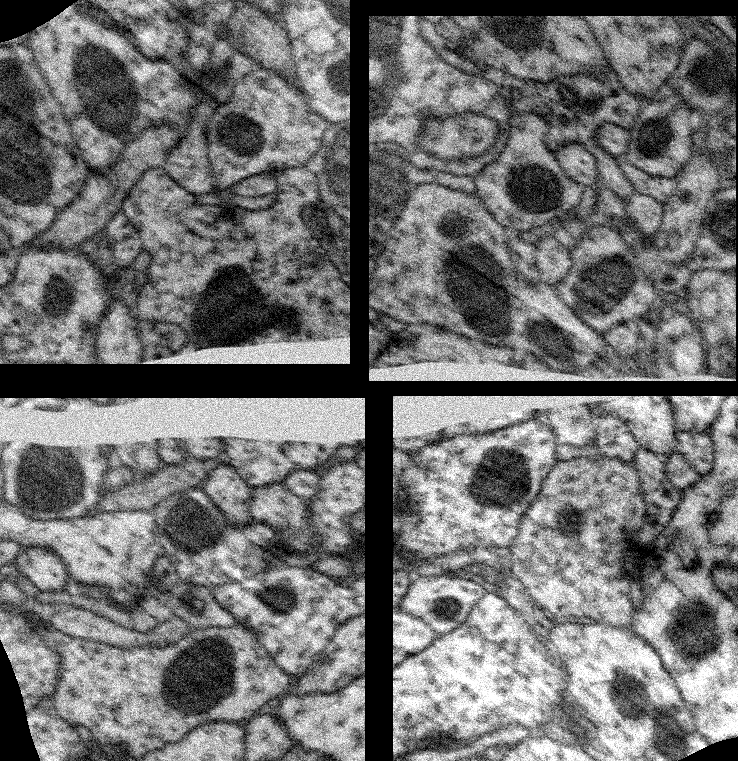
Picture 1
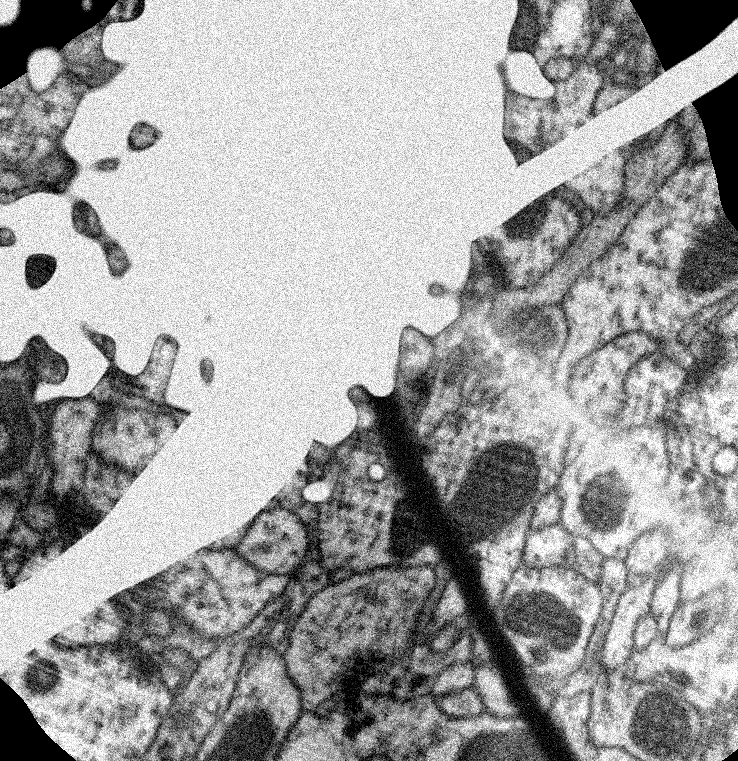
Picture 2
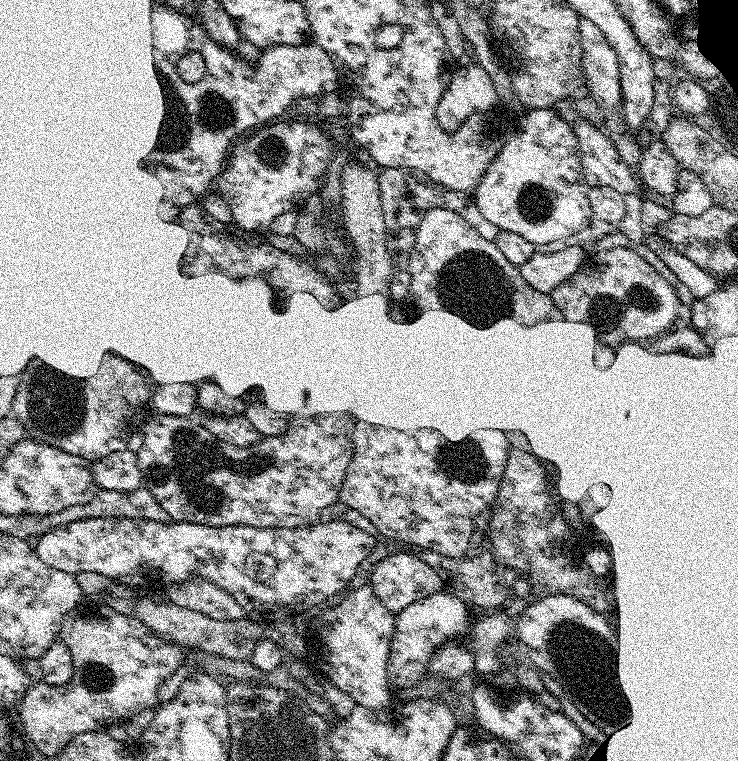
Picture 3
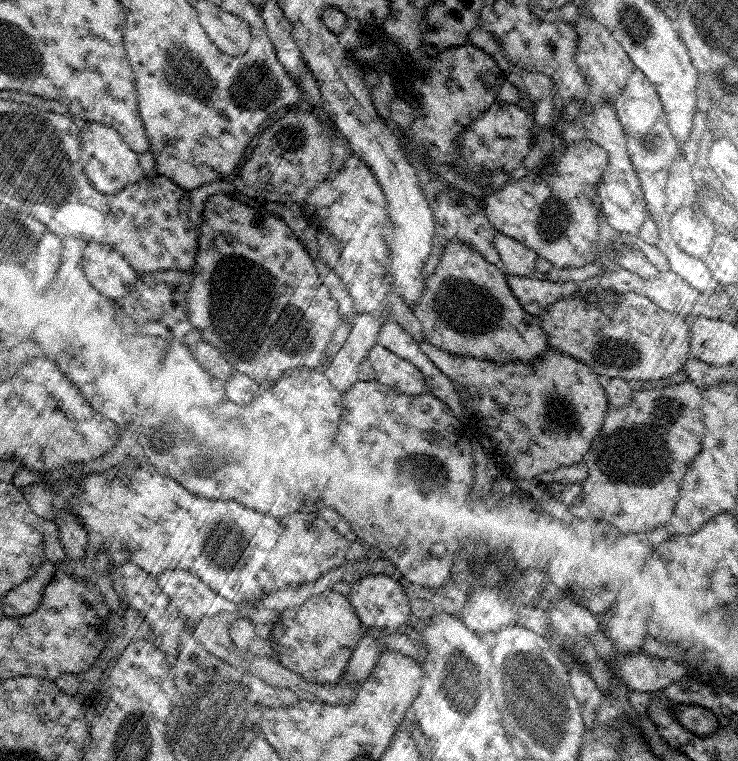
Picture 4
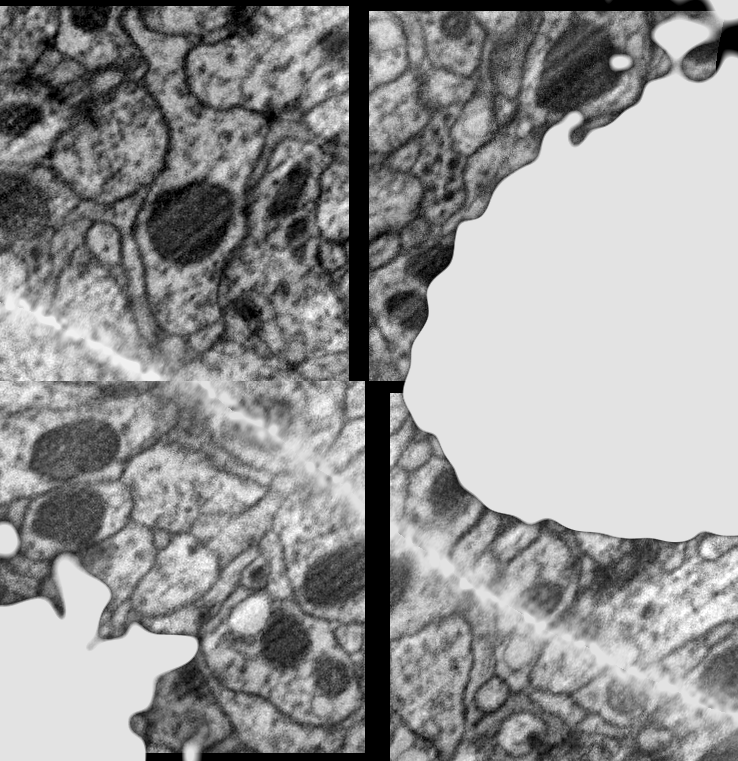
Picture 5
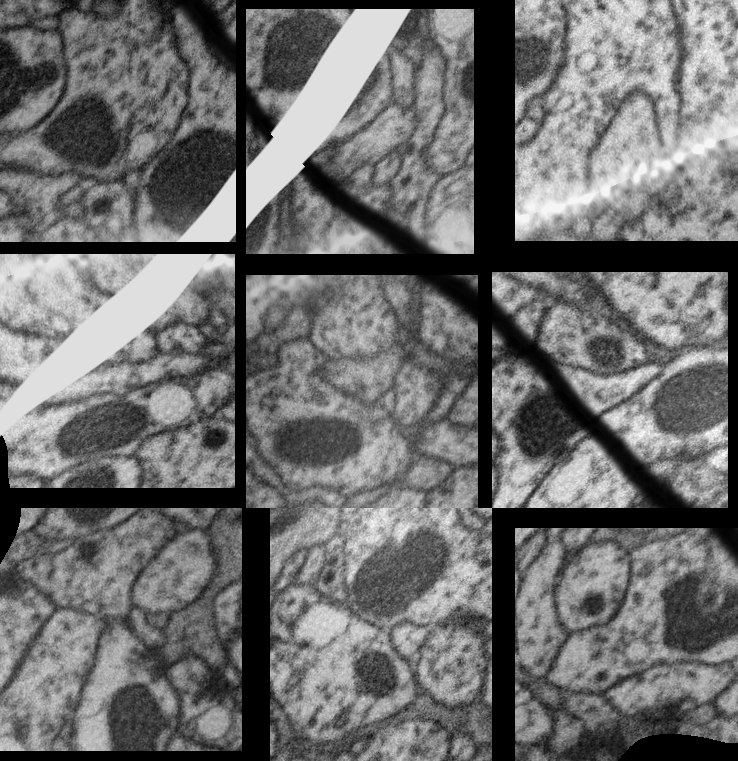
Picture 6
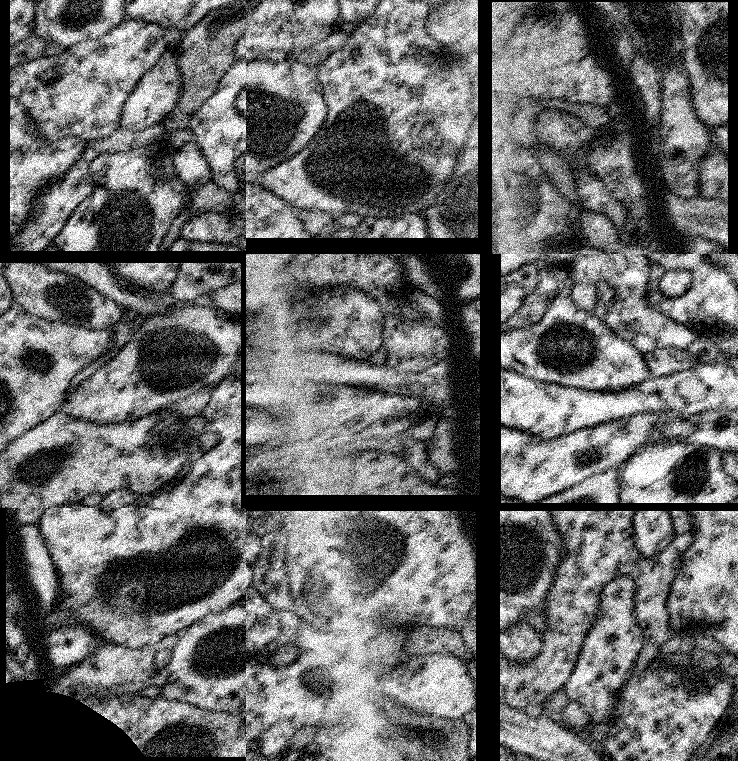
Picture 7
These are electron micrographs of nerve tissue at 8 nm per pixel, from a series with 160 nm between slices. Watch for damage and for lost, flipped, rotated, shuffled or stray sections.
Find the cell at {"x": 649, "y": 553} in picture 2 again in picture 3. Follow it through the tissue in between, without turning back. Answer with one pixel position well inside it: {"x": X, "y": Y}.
{"x": 606, "y": 202}

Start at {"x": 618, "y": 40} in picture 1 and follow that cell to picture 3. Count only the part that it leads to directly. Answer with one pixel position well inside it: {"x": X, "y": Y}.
{"x": 640, "y": 0}

